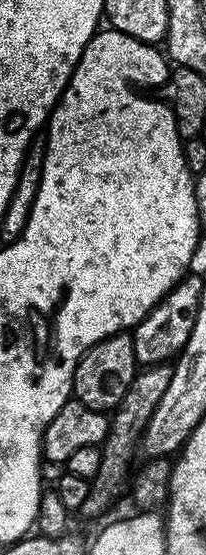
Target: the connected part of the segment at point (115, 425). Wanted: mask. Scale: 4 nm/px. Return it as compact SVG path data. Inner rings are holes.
M158 362L155 366L143 366L136 373L129 392L125 392L121 404L110 419L107 439L101 444L103 459L92 481L91 491L87 499L83 501L81 509L83 514L101 513L118 496L123 481L125 483L128 481L133 470L131 461L135 458L135 450L137 454L137 447L143 437L143 429L147 427L147 421L153 416L157 404L161 404L161 396L165 396L165 388L169 388L169 380L173 380L173 365L166 362Z

